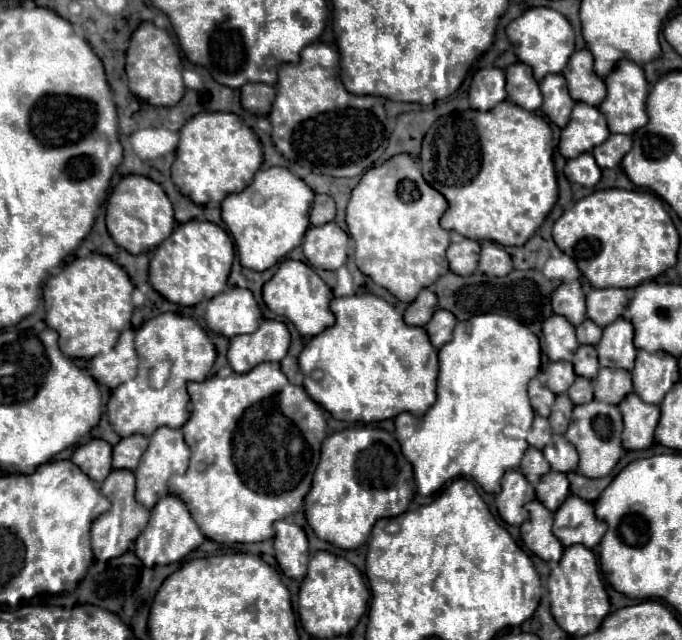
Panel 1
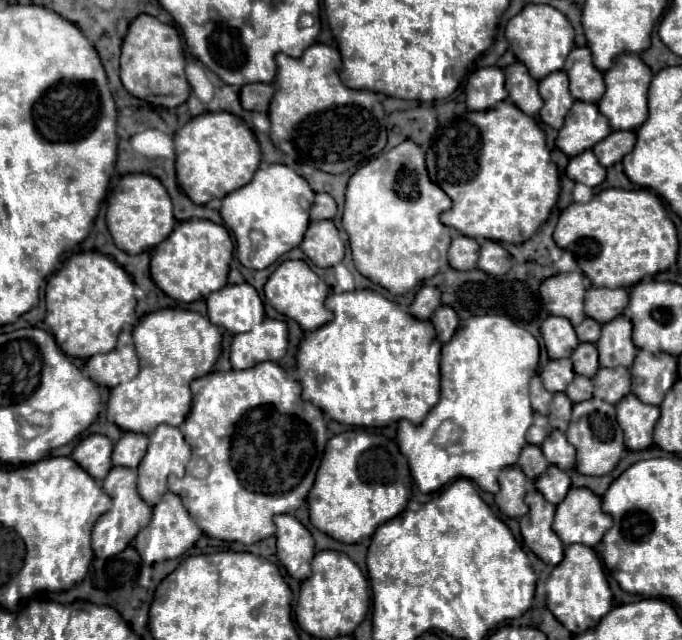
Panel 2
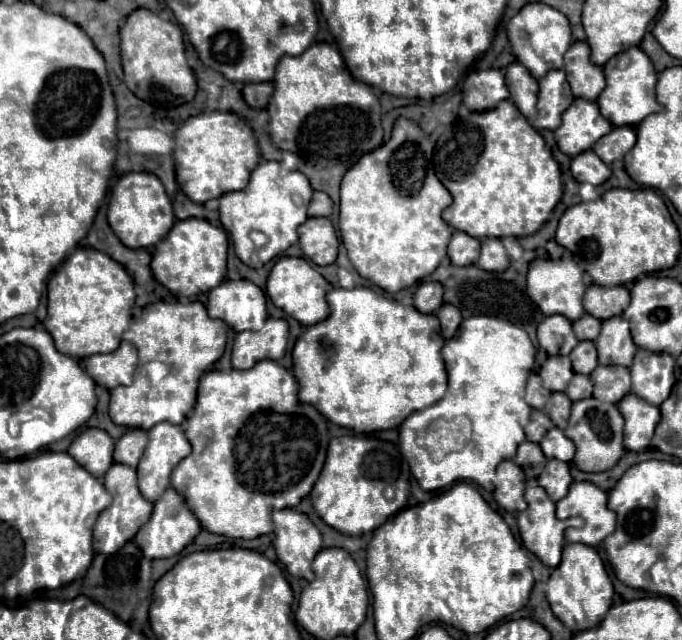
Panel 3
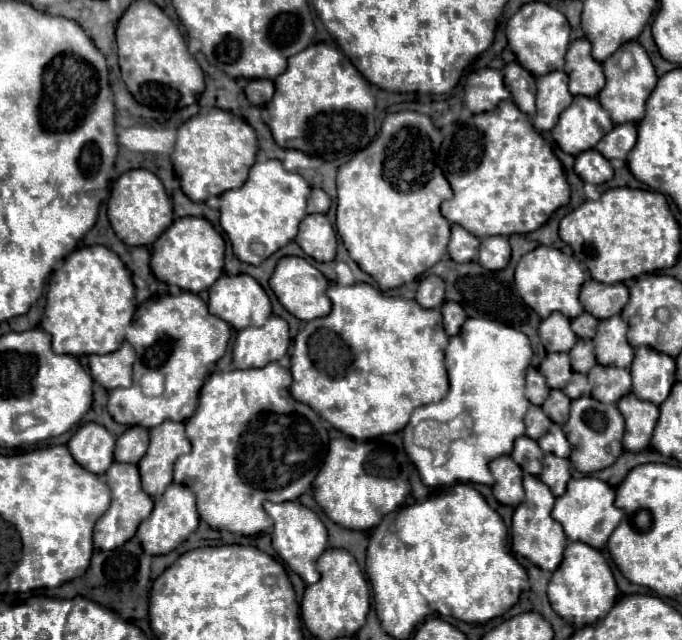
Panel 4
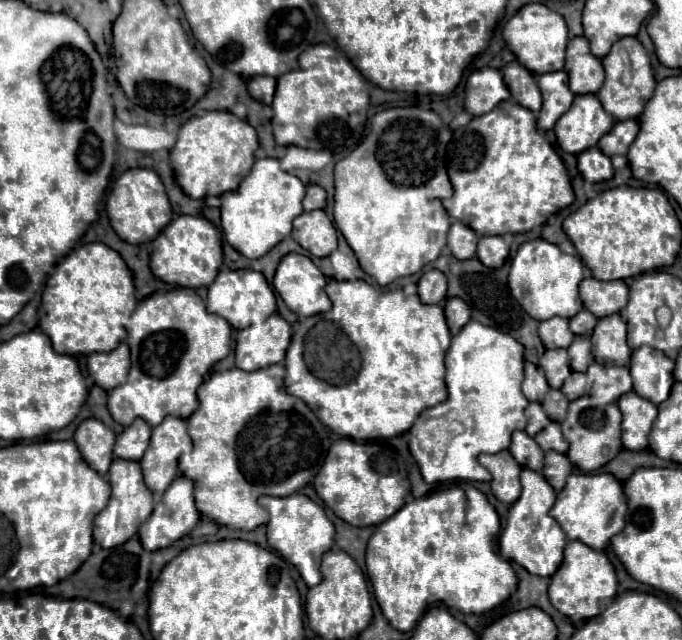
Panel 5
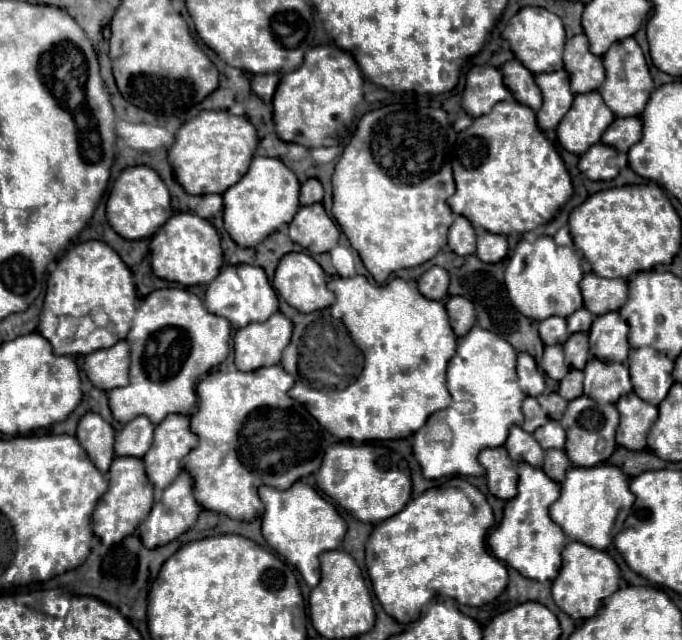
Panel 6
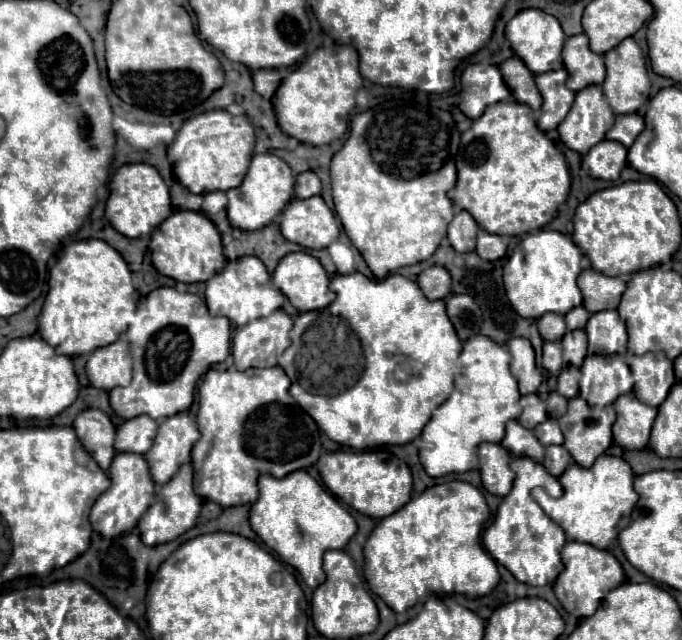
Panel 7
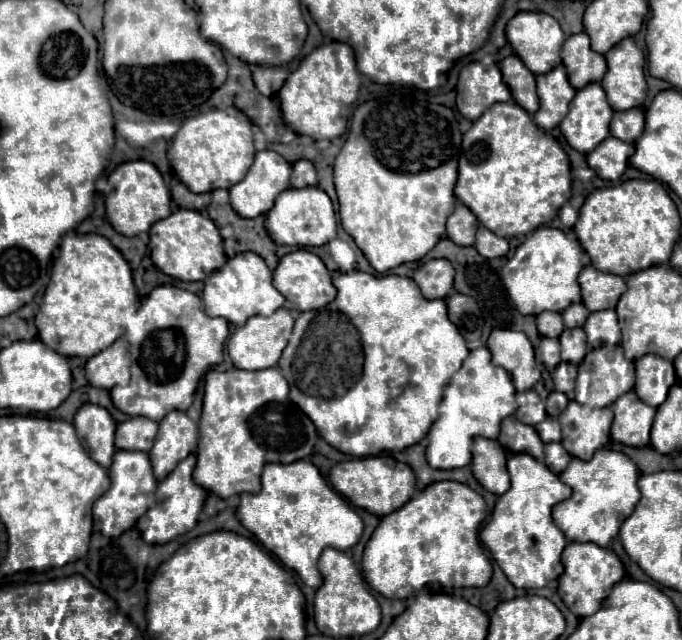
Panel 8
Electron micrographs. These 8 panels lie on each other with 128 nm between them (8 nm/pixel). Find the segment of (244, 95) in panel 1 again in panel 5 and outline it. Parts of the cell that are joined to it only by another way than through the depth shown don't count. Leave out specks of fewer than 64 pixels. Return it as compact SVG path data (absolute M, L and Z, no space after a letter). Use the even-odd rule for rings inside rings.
M254 76L248 82L248 92L254 100L260 100L264 104L272 104L272 96L276 90L276 78L272 76Z

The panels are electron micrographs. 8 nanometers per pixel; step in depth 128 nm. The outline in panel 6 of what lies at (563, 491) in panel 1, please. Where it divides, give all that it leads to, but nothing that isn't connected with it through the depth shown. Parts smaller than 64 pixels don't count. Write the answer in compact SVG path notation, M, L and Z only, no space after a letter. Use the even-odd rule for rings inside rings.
M558 448L546 450L546 458L544 458L542 470L544 470L554 482L562 482L562 480L564 480L564 474L566 474L566 468L568 468L568 466L570 466L570 462L568 462L568 456L564 454L564 450L558 450Z

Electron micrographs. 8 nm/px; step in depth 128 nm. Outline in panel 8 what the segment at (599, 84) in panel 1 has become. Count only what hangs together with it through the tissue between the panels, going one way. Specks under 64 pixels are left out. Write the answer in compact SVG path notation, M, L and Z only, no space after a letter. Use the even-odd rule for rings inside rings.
M588 34L568 36L562 46L562 62L572 88L584 88L588 82L600 82L606 74L606 58L590 48Z

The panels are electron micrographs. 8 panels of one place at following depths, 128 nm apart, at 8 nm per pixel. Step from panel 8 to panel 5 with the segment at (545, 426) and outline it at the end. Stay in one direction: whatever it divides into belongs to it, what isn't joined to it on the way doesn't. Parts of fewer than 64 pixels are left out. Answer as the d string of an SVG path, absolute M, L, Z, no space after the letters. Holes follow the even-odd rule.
M550 422L544 430L540 430L540 434L534 436L534 440L538 442L538 446L546 452L546 450L556 450L556 452L566 452L568 450L568 442L562 436L560 424L558 422Z

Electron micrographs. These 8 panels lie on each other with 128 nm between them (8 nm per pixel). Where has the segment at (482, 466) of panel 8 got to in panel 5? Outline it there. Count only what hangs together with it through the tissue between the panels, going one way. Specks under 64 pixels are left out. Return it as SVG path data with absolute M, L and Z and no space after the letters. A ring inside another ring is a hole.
M502 450L498 454L480 454L480 464L492 474L492 494L504 502L512 504L520 496L520 470L522 466L508 454L508 450Z

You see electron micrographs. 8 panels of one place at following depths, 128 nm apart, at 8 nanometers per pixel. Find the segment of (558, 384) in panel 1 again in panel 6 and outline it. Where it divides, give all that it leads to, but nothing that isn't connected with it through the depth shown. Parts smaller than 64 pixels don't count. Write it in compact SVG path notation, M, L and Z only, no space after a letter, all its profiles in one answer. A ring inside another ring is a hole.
M546 346L544 348L542 368L554 380L562 380L564 378L568 368L564 364L564 350L562 350L562 346Z

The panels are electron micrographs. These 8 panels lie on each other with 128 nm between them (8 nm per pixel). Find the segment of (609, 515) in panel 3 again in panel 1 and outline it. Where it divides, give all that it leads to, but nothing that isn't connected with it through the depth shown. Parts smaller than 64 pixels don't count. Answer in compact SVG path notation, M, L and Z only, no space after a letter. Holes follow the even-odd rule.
M570 494L560 510L556 510L552 530L564 546L584 544L588 548L594 548L604 536L606 528L608 526L604 526L604 522L596 518L592 502Z

